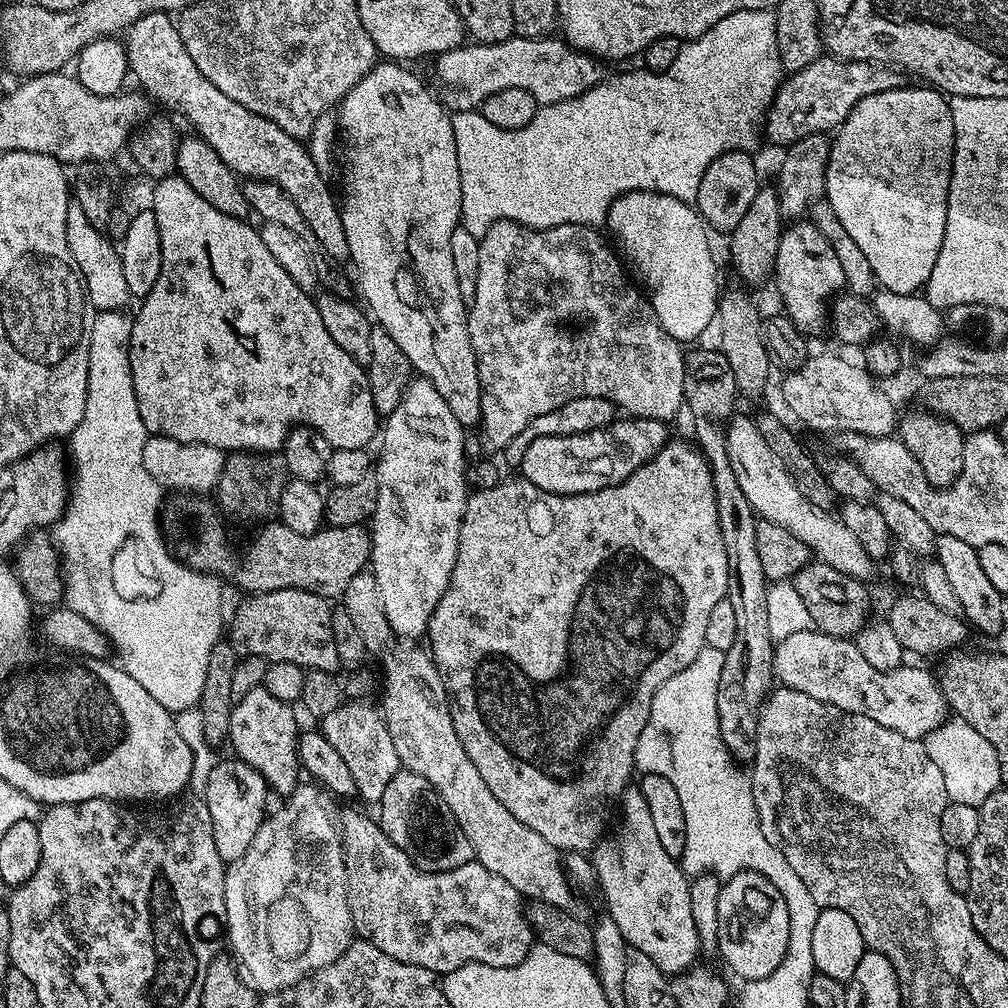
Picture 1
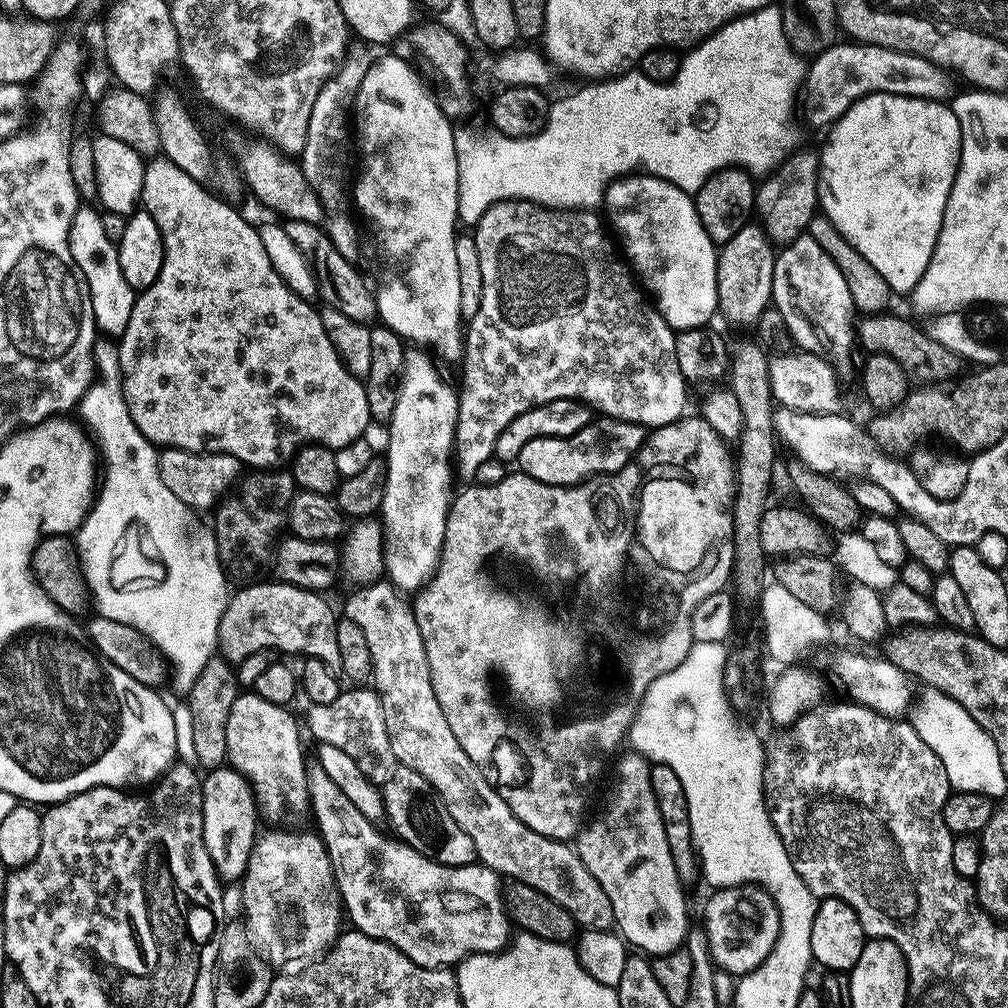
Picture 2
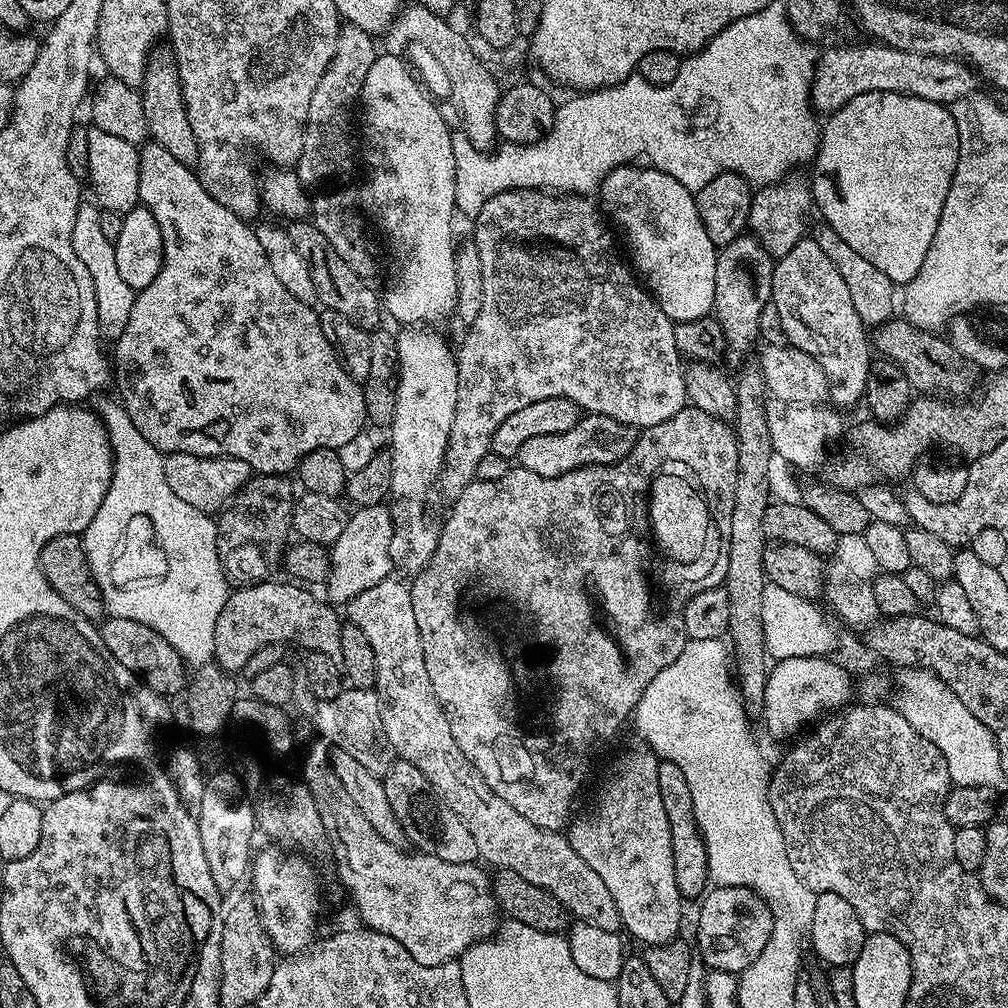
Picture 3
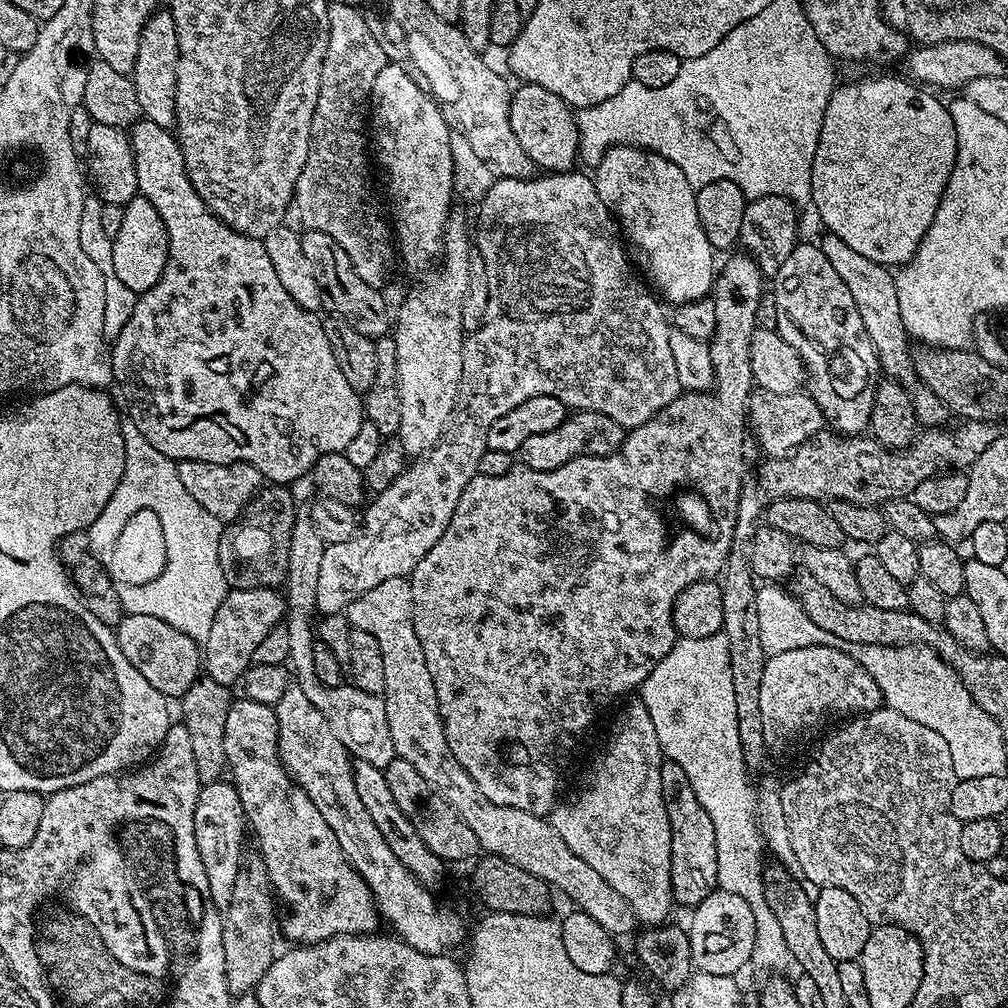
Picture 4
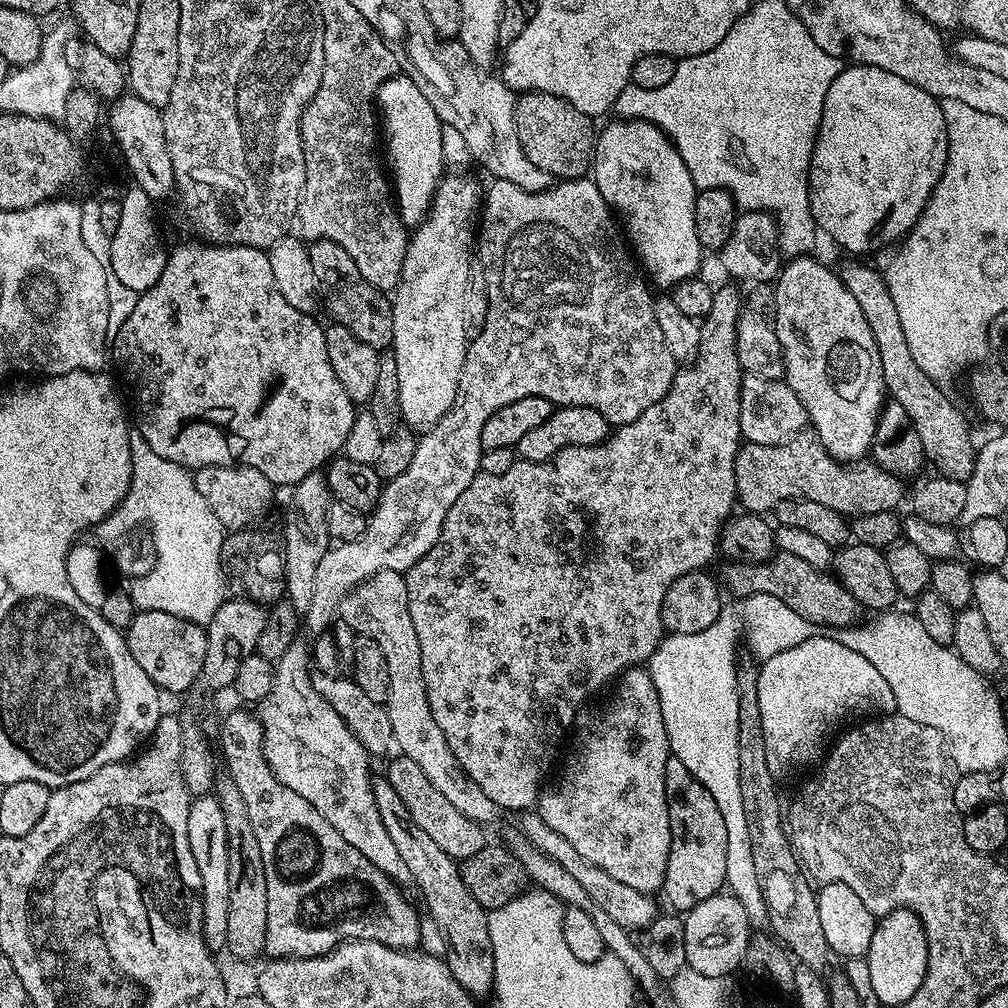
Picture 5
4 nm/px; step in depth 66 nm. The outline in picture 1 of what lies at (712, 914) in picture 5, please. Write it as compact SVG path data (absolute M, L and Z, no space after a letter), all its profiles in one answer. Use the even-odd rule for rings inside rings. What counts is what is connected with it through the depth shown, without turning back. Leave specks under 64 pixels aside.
M739 872L733 876L727 877L721 883L720 893L718 894L718 956L721 956L726 963L732 967L732 972L736 976L741 976L741 981L747 982L749 980L756 980L766 978L767 975L772 974L778 964L786 954L787 943L790 940L790 914L786 910L786 902L782 898L782 894L778 894L778 886L774 886L774 882L770 882L762 874L757 872Z

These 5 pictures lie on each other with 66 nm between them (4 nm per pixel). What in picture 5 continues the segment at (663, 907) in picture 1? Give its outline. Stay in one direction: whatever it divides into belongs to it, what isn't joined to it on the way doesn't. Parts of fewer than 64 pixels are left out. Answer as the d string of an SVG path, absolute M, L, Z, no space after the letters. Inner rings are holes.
M637 666L628 669L619 677L615 688L616 693L609 698L608 705L601 712L592 712L589 716L584 714L579 717L574 728L574 736L576 732L580 741L577 742L576 749L573 750L572 757L569 758L568 765L565 766L564 773L560 776L560 781L553 788L545 787L541 791L538 797L538 815L542 818L542 822L546 822L546 826L550 826L550 830L554 830L554 834L562 834L562 838L566 838L566 842L570 842L570 846L574 846L574 850L578 850L578 854L582 854L582 858L586 858L586 862L594 862L594 866L606 870L606 874L610 874L610 878L618 878L618 882L623 882L634 890L656 894L664 887L666 862L670 858L670 842L672 841L670 838L670 814L666 802L666 782L664 781L664 763L670 755L666 726L662 722L660 700L657 698L656 687L647 667Z

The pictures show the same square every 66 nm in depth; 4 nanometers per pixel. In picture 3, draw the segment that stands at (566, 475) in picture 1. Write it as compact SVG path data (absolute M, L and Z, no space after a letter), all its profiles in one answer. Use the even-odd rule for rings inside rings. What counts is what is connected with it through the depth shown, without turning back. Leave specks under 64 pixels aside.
M584 414L578 426L574 426L574 430L566 430L566 434L542 434L539 438L530 438L522 445L522 450L518 450L514 460L519 467L530 470L530 474L558 478L591 464L616 464L630 454L636 445L637 435L637 429L609 416Z

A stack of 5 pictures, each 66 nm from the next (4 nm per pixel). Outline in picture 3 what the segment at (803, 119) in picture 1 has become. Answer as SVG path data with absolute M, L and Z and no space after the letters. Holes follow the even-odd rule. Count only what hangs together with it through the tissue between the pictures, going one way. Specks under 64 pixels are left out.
M868 42L865 48L832 48L819 53L812 78L812 106L817 113L831 114L850 102L850 98L867 92L897 92L951 106L977 91L976 80L977 73L965 61L950 56L924 56Z

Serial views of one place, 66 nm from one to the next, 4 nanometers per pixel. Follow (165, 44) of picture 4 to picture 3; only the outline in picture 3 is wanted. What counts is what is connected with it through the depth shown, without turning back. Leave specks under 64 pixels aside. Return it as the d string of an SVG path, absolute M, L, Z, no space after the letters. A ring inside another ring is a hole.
M153 51L148 57L146 74L142 85L144 109L146 110L146 122L148 123L148 135L155 143L162 145L178 162L192 166L196 163L198 142L194 138L194 130L188 121L188 111L184 105L184 91L180 85L180 71L176 65L176 57L171 51Z

